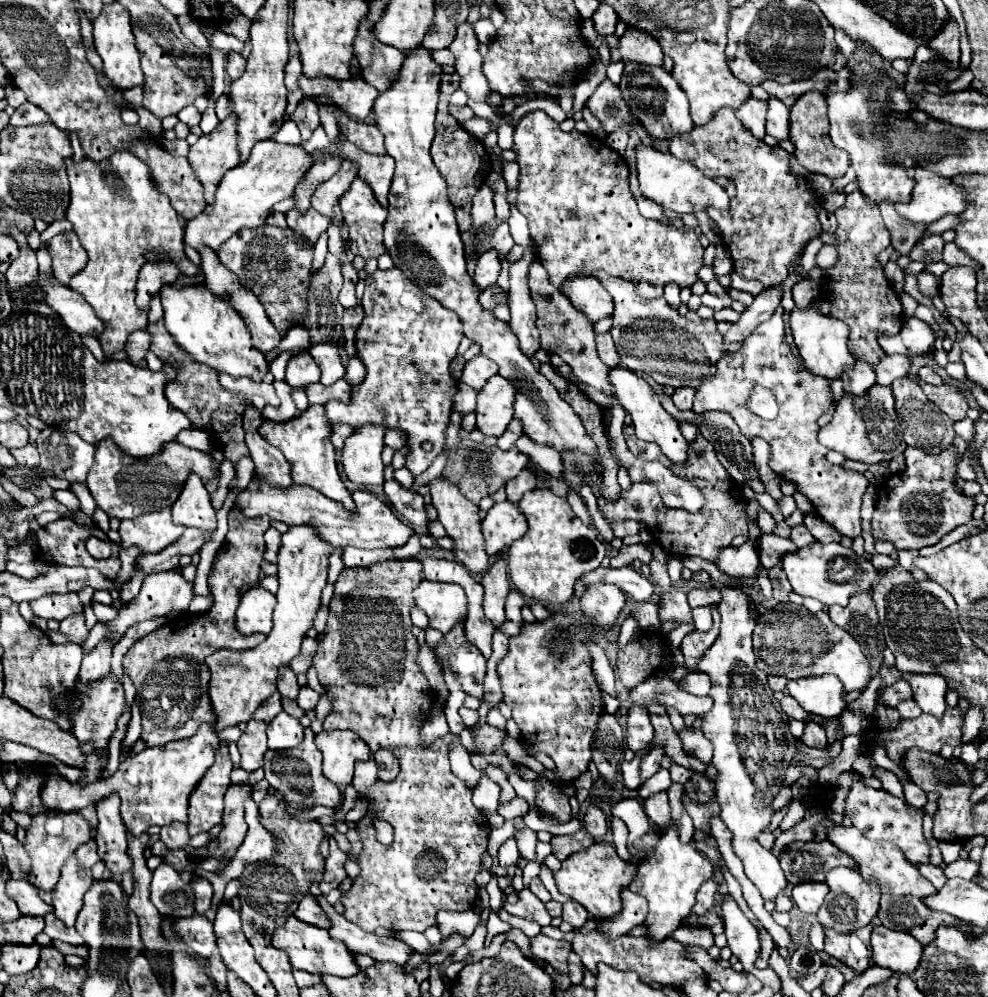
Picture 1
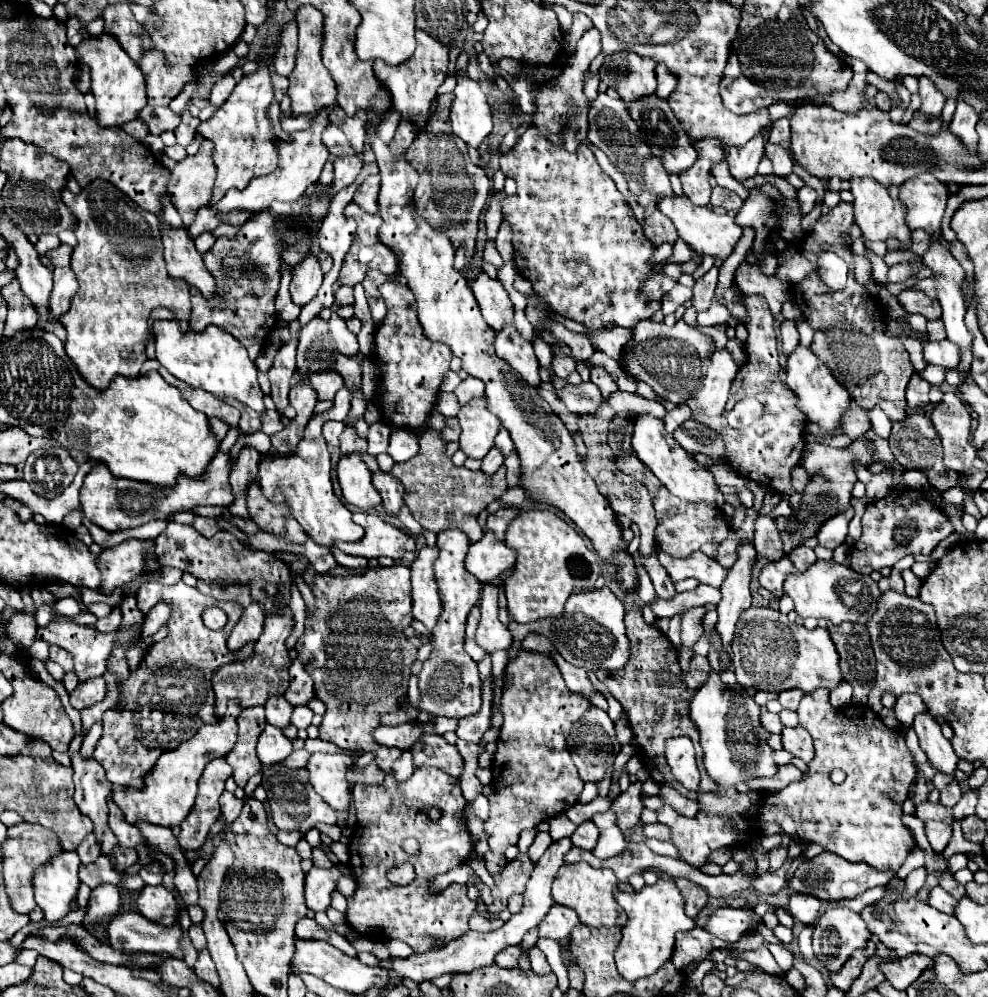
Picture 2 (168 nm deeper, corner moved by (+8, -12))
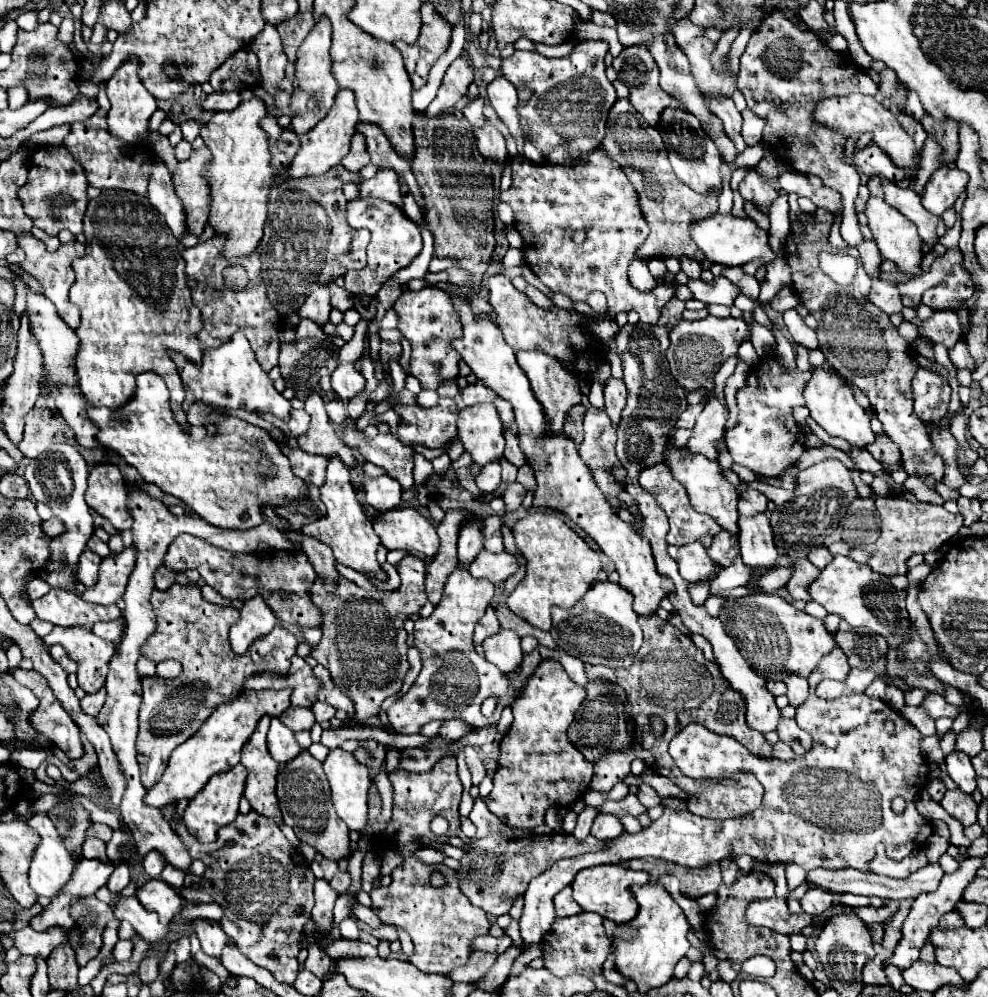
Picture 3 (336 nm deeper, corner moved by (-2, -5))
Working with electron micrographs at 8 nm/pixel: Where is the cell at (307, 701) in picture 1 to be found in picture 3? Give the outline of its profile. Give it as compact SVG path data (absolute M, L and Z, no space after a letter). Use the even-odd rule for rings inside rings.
M317 701L317 703L311 707L311 711L315 713L317 723L323 723L323 721L329 721L329 719L335 717L335 709L333 709L331 705L323 703L323 701Z

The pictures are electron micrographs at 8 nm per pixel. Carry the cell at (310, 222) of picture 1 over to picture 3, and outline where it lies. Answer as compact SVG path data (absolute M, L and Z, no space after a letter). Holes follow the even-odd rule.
M329 287L327 289L317 289L307 297L303 307L299 307L299 319L311 319L317 325L327 325L329 315L331 315L331 305L329 305Z

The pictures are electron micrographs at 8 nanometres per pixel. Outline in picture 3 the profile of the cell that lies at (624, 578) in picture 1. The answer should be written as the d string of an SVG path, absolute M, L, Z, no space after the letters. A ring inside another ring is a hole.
M741 555L733 561L731 567L725 567L715 579L711 579L711 591L729 591L741 585L747 585L753 577L753 569L747 567L741 559Z

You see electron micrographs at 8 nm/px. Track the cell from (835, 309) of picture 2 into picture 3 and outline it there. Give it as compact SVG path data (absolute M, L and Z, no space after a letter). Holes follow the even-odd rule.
M817 209L815 213L797 213L797 219L791 223L787 235L783 257L791 267L791 285L799 295L801 303L817 319L817 339L819 349L825 353L827 363L837 369L849 383L857 385L869 399L873 413L883 423L885 433L899 445L903 453L903 469L907 475L915 475L925 481L931 489L943 479L943 459L933 449L927 427L919 417L915 417L911 405L911 377L919 367L909 355L909 341L903 339L897 329L889 323L889 317L879 311L871 301L853 301L869 295L867 289L859 287L841 287L831 281L819 267L819 253L829 251L827 235L833 225L831 213ZM811 297L811 299L809 299ZM889 323L889 327L883 327Z

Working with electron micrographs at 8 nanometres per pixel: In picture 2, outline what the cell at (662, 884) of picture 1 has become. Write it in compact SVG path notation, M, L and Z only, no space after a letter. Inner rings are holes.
M659 878L653 886L643 886L631 896L617 896L617 904L627 912L627 924L623 926L623 938L617 948L617 970L625 980L637 980L651 976L671 958L675 934L695 928L695 922L685 916L685 900L673 880Z

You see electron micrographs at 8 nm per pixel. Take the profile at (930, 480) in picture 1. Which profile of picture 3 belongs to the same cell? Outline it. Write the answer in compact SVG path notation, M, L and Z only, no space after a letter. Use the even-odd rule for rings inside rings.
M889 495L889 497L879 497L875 505L881 517L881 537L873 545L853 547L848 557L858 563L869 565L875 573L887 577L905 575L907 573L905 563L913 553L927 553L941 549L951 537L959 533L963 525L961 513L949 513L947 509L933 503L911 503L903 497Z

